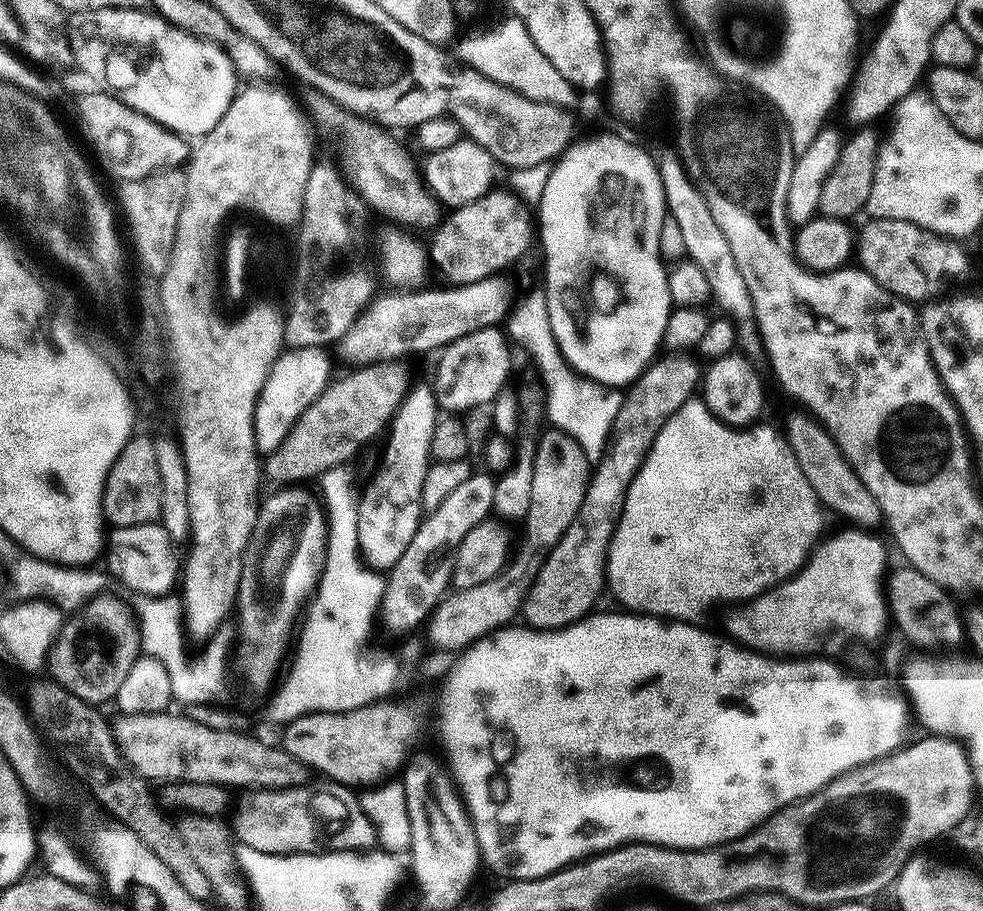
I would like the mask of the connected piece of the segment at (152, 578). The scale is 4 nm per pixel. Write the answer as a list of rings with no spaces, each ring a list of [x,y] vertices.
[[[160,522],[139,524],[129,528],[117,528],[106,544],[108,564],[112,572],[132,592],[141,592],[141,597],[166,596],[178,584],[178,560],[172,549],[174,539]]]

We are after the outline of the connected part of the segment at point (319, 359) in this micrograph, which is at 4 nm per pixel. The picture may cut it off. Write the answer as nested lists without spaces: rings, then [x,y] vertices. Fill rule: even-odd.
[[[323,347],[288,348],[272,363],[260,393],[256,395],[256,409],[252,425],[256,431],[256,447],[269,454],[279,446],[293,423],[301,416],[315,396],[322,394],[330,383],[328,356]]]

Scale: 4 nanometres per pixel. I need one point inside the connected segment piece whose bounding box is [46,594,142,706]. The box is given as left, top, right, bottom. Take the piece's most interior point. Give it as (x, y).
(93, 674)

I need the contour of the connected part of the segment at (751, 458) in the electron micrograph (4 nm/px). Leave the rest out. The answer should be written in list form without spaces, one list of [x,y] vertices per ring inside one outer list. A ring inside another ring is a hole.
[[[693,398],[685,402],[680,409],[670,417],[669,420],[662,426],[662,430],[658,434],[658,438],[654,438],[654,446],[648,452],[648,456],[642,462],[642,466],[638,470],[638,474],[634,478],[634,482],[630,486],[630,490],[626,494],[626,502],[624,503],[624,509],[620,515],[620,521],[616,527],[616,532],[612,535],[612,541],[608,547],[608,567],[606,569],[606,588],[610,593],[613,592],[616,595],[617,605],[623,606],[627,611],[633,614],[643,614],[646,616],[654,616],[657,618],[667,618],[672,622],[692,622],[703,614],[704,610],[716,603],[718,600],[736,600],[732,602],[746,602],[754,596],[760,595],[762,592],[767,592],[770,588],[775,588],[783,580],[789,580],[792,576],[795,576],[805,564],[808,563],[809,556],[812,555],[812,549],[816,547],[818,541],[821,539],[822,533],[820,533],[820,526],[822,524],[822,516],[820,514],[820,504],[813,491],[812,487],[800,470],[800,466],[796,462],[796,456],[792,453],[792,447],[788,444],[787,439],[783,435],[780,436],[771,428],[770,425],[764,424],[765,422],[757,423],[755,426],[749,426],[747,428],[733,428],[730,424],[723,424],[719,418],[713,412],[704,405],[703,399]]]

